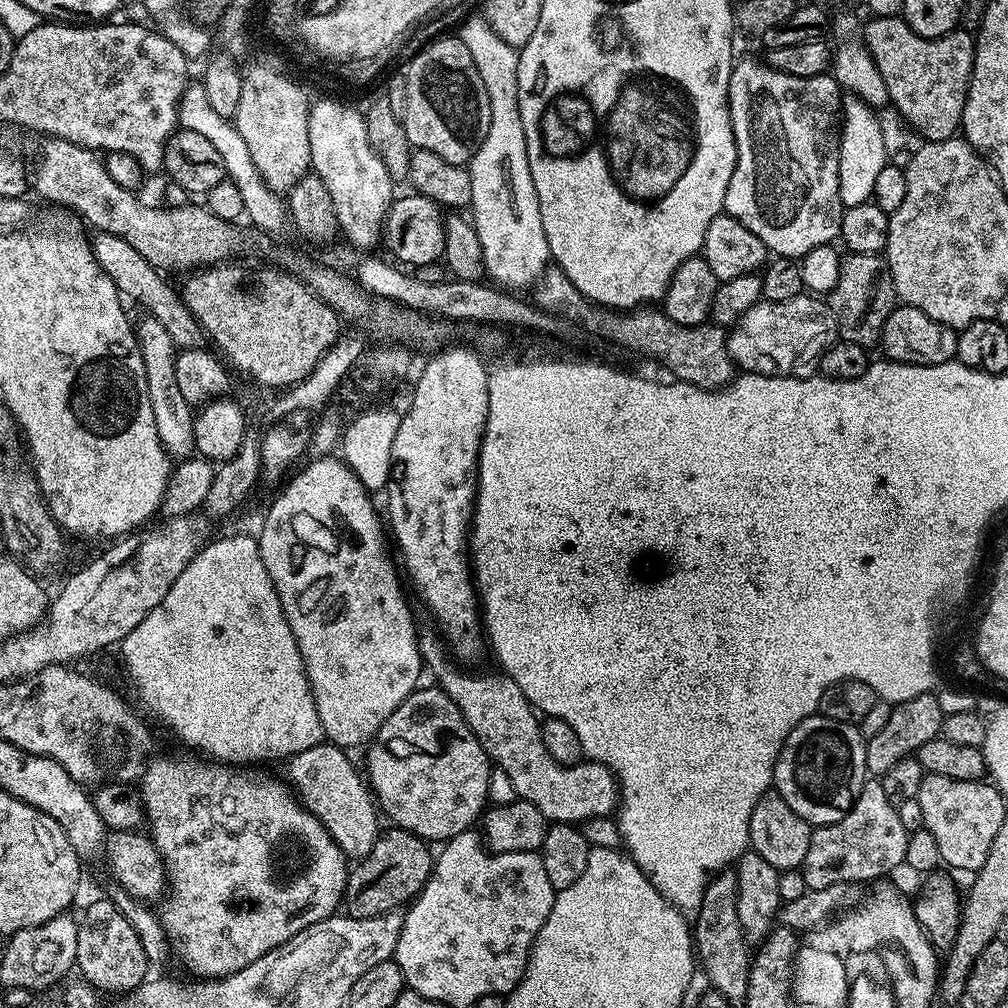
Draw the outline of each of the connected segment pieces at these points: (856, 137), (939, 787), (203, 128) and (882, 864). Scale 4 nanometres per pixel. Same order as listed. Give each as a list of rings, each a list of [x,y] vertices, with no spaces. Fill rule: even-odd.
[[[845,95],[842,100],[840,153],[838,154],[838,194],[844,208],[869,203],[878,173],[890,163],[890,147],[884,141],[877,109],[866,106],[857,96]]]
[[[925,775],[916,799],[922,806],[923,828],[930,830],[938,841],[941,861],[949,864],[949,869],[961,868],[969,874],[977,873],[986,862],[987,852],[1006,817],[1006,797],[996,789],[995,784],[983,779],[955,780]]]
[[[192,82],[184,89],[180,98],[178,122],[183,128],[205,135],[213,143],[214,148],[222,154],[224,171],[242,196],[245,215],[250,218],[249,223],[266,234],[277,234],[276,232],[283,228],[284,222],[287,223],[287,205],[279,193],[273,192],[265,185],[265,180],[254,165],[250,150],[247,149],[246,142],[243,141],[242,134],[238,133],[236,126],[215,113],[211,103],[206,99],[203,83]]]
[[[865,779],[852,809],[833,824],[819,825],[810,838],[810,850],[802,865],[808,889],[826,890],[835,884],[863,885],[863,880],[876,880],[904,864],[908,831],[902,826],[897,805],[886,798],[883,783]]]

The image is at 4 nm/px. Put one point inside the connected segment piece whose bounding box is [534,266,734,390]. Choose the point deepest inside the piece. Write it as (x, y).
(698, 355)

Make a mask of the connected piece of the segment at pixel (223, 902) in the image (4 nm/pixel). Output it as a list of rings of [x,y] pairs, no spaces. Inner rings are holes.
[[[192,755],[193,757],[158,756],[149,759],[148,767],[144,769],[144,775],[138,781],[138,791],[140,800],[144,804],[146,828],[150,833],[152,845],[158,850],[164,863],[164,871],[168,873],[168,889],[158,904],[160,924],[168,936],[174,956],[177,956],[196,975],[193,977],[219,978],[234,974],[250,966],[250,962],[258,962],[262,954],[272,952],[283,944],[291,944],[292,939],[302,930],[322,922],[341,907],[344,887],[348,885],[349,857],[344,855],[343,850],[334,842],[334,838],[324,829],[324,823],[304,809],[304,805],[300,803],[287,783],[279,784],[268,776],[259,776],[258,773],[252,772],[256,770],[237,770],[227,764],[209,762],[195,755]]]

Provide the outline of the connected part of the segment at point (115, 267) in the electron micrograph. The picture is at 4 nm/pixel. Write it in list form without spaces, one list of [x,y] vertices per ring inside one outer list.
[[[96,232],[90,240],[90,247],[98,266],[102,266],[104,273],[114,282],[114,286],[125,297],[137,300],[149,315],[158,318],[162,326],[166,326],[166,334],[176,343],[177,349],[199,348],[205,343],[206,337],[203,328],[194,318],[194,314],[184,304],[184,297],[176,292],[164,281],[165,273],[154,267],[130,242],[118,238],[114,234]]]

